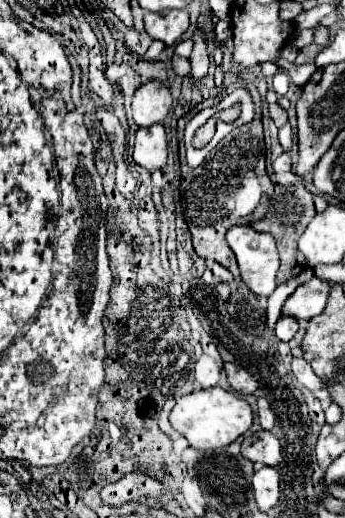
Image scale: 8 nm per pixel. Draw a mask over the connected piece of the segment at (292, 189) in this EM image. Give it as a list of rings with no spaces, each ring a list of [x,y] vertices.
[[[275,184],[275,194],[273,194],[273,200],[267,208],[265,218],[251,224],[257,232],[267,232],[277,242],[277,250],[279,250],[279,258],[281,258],[281,266],[279,266],[279,272],[277,272],[277,284],[283,284],[285,280],[299,276],[303,272],[305,258],[297,252],[297,238],[301,236],[301,232],[307,228],[309,220],[315,214],[317,214],[317,210],[313,206],[313,194],[305,184],[293,184],[293,186]]]

